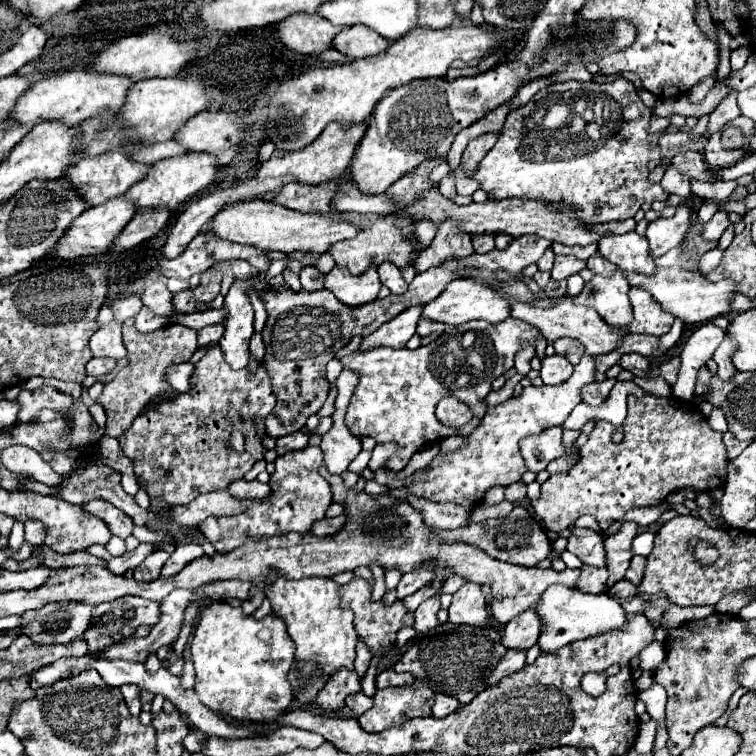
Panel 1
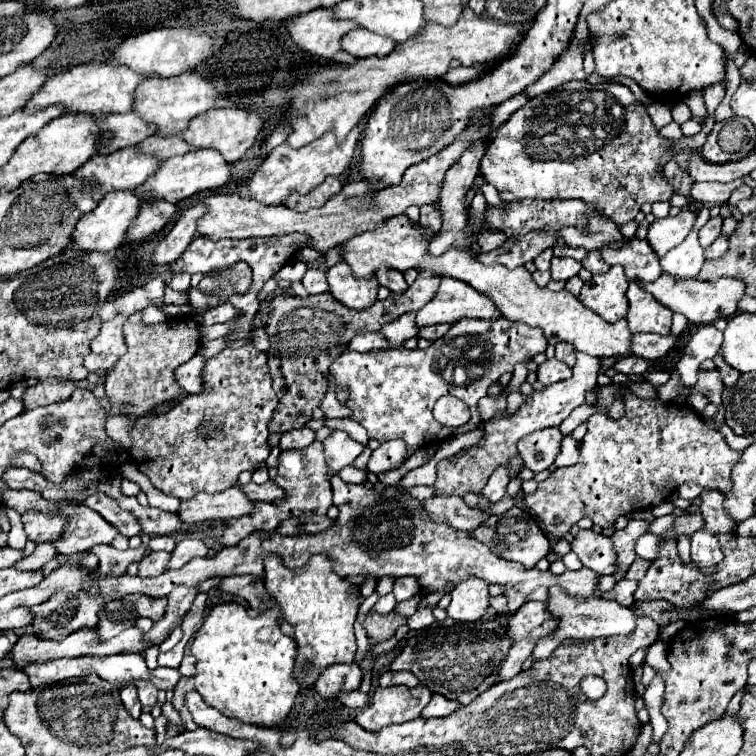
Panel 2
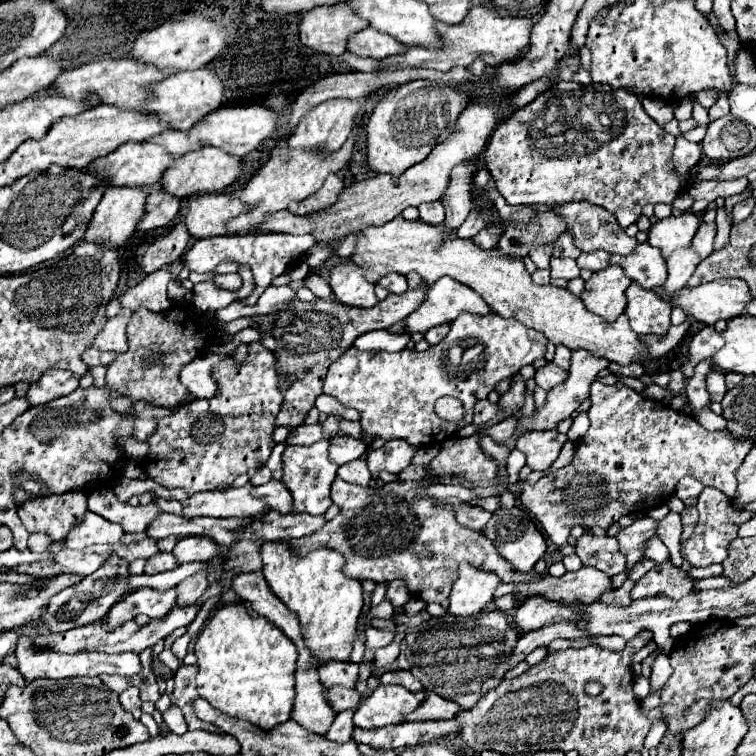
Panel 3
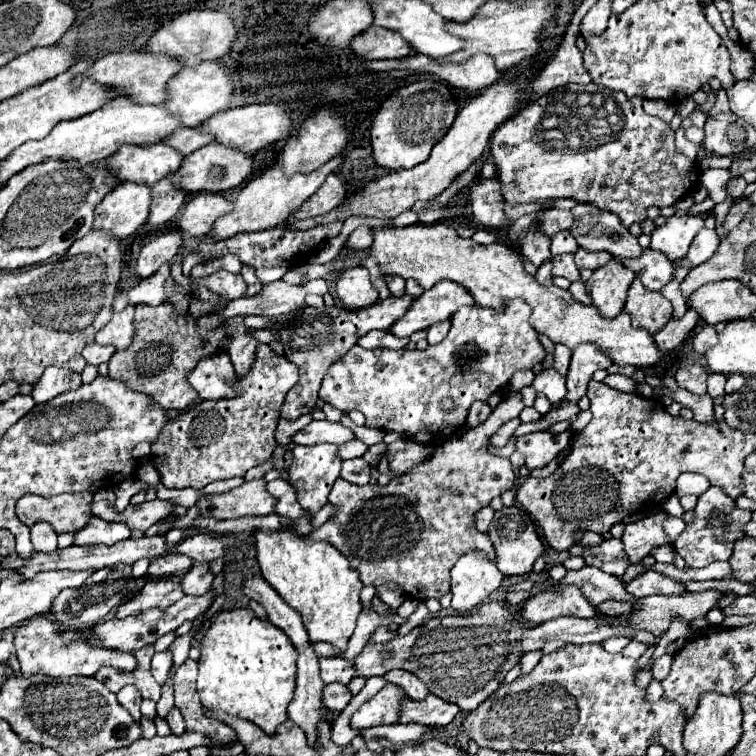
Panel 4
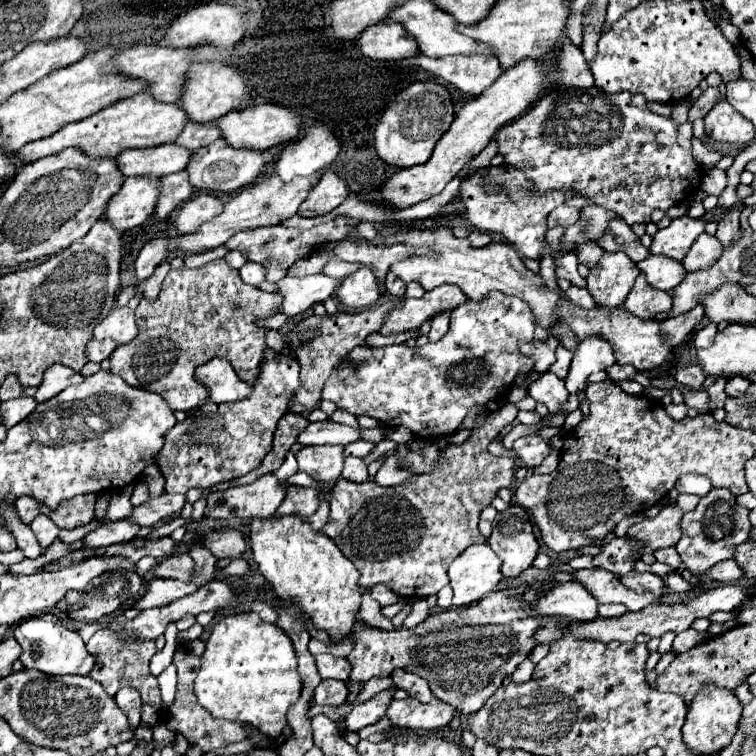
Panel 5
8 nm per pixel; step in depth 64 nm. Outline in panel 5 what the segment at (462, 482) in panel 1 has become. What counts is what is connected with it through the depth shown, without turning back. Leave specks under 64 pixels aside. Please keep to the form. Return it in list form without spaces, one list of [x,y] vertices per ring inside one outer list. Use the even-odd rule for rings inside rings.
[[[588,336],[586,340],[580,342],[580,346],[574,352],[570,374],[568,374],[568,380],[566,380],[568,392],[574,394],[574,392],[582,390],[586,386],[586,378],[592,372],[606,370],[614,362],[616,362],[614,350],[608,344],[608,340],[604,340],[602,336]]]

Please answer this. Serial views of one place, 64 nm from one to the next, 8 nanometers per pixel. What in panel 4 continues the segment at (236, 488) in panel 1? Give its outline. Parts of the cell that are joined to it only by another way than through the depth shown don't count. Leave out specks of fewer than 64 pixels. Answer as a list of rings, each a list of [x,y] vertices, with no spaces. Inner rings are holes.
[[[282,478],[272,480],[272,482],[268,482],[268,490],[272,490],[272,494],[276,494],[276,498],[280,496],[280,502],[276,506],[276,514],[278,516],[286,516],[286,518],[294,520],[294,518],[302,518],[302,516],[310,514],[308,510],[304,510],[300,506],[298,492],[290,482],[286,482]]]

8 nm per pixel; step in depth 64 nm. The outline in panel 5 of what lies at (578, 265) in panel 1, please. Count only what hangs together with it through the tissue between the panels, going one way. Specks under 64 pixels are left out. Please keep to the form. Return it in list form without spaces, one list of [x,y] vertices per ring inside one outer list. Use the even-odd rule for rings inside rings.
[[[574,252],[564,254],[564,258],[560,258],[560,262],[556,262],[556,276],[558,276],[558,278],[568,280],[572,286],[586,288],[586,280],[584,280],[584,278],[578,274],[576,266],[578,266],[576,254],[574,254]]]

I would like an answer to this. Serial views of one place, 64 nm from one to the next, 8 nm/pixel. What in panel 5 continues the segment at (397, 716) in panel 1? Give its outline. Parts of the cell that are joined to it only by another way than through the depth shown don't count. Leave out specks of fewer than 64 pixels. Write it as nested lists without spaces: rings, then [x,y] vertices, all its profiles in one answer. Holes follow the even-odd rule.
[[[384,690],[372,696],[370,700],[354,706],[352,712],[346,716],[346,728],[350,732],[360,732],[362,728],[376,724],[380,718],[386,718],[386,708],[390,700],[392,700],[392,690]]]

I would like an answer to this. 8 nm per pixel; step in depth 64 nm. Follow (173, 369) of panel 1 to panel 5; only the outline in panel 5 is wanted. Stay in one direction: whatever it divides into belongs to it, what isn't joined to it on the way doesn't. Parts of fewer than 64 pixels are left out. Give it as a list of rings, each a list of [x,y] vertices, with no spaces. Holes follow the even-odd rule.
[[[214,358],[212,362],[200,366],[196,378],[204,380],[204,384],[212,390],[212,402],[236,402],[252,394],[252,386],[242,382],[232,370],[230,362],[224,362],[220,358]]]

